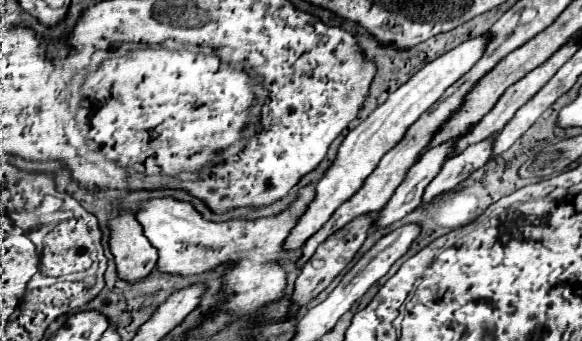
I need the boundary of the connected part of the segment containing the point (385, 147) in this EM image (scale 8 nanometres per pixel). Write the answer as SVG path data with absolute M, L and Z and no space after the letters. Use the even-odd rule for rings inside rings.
M484 33L480 37L468 39L464 43L460 43L458 47L450 49L448 53L436 57L432 63L424 65L416 75L412 75L404 85L400 85L394 93L388 95L386 103L382 103L378 109L374 109L356 129L352 129L342 145L338 147L336 159L332 161L332 165L328 167L328 171L324 173L324 177L316 183L316 195L312 199L312 203L308 203L306 211L300 215L298 223L294 225L294 229L290 231L290 235L284 241L284 249L286 251L296 251L300 249L330 217L332 213L344 203L348 201L366 181L366 177L376 169L378 161L382 159L382 155L386 151L390 151L406 133L406 129L432 105L436 103L436 99L440 99L440 95L452 85L456 83L456 79L460 79L464 73L468 73L474 63L480 59L480 55L484 55L484 47L488 45L490 33Z

